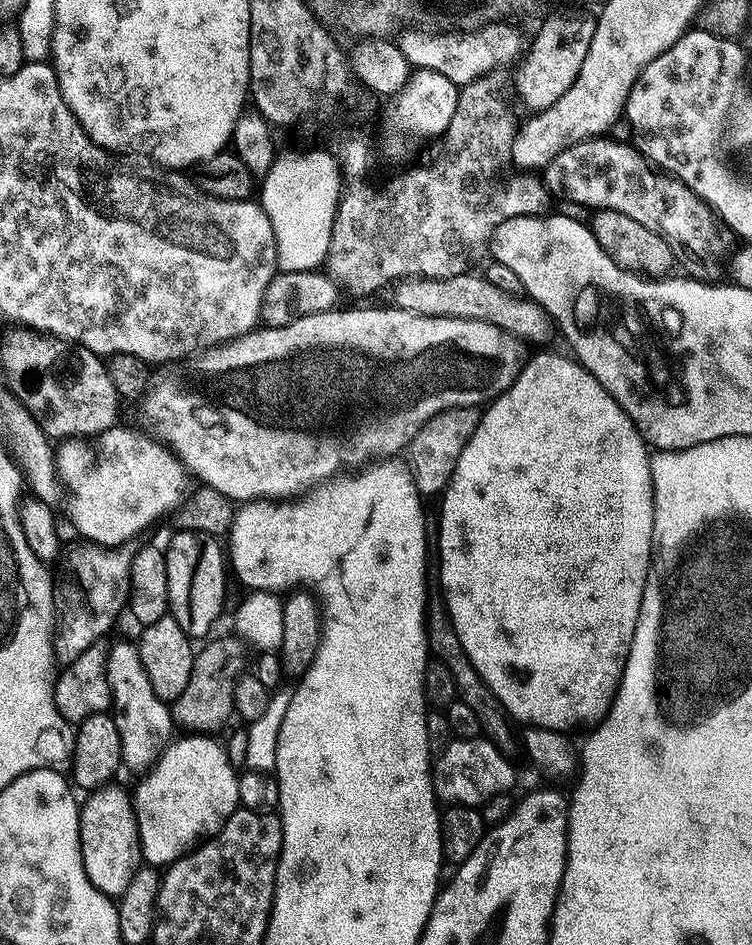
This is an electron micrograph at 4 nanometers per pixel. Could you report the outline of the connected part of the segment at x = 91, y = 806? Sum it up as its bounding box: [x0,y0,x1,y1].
[80,786,142,898]

